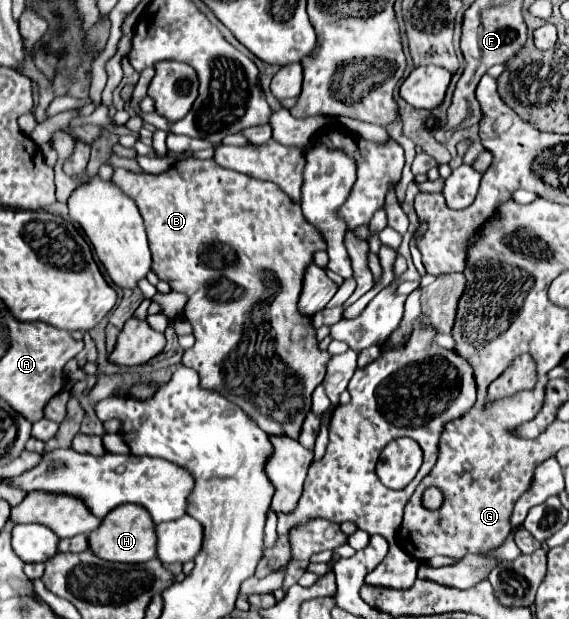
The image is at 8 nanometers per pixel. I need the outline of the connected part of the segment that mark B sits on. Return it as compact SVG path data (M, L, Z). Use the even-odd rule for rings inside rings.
M198 158L180 160L170 170L166 170L164 174L134 174L134 172L116 168L112 182L118 184L138 204L138 208L142 212L146 232L148 232L148 246L152 252L152 268L156 270L156 274L162 280L170 282L172 290L184 292L188 296L188 304L184 308L184 318L192 324L192 334L196 338L196 344L184 352L182 364L188 368L194 368L200 374L200 386L202 388L216 390L224 398L228 398L236 406L240 406L268 436L282 436L284 434L290 438L298 438L302 422L312 408L312 392L324 380L326 366L332 358L332 354L328 350L318 348L312 318L300 314L296 308L296 300L298 300L300 290L302 290L302 274L304 274L306 266L312 264L312 254L318 248L326 250L326 244L324 244L320 232L304 220L300 206L294 204L276 184L248 178L246 174L240 174L234 170L226 170L226 168L218 166L214 160L198 160Z

